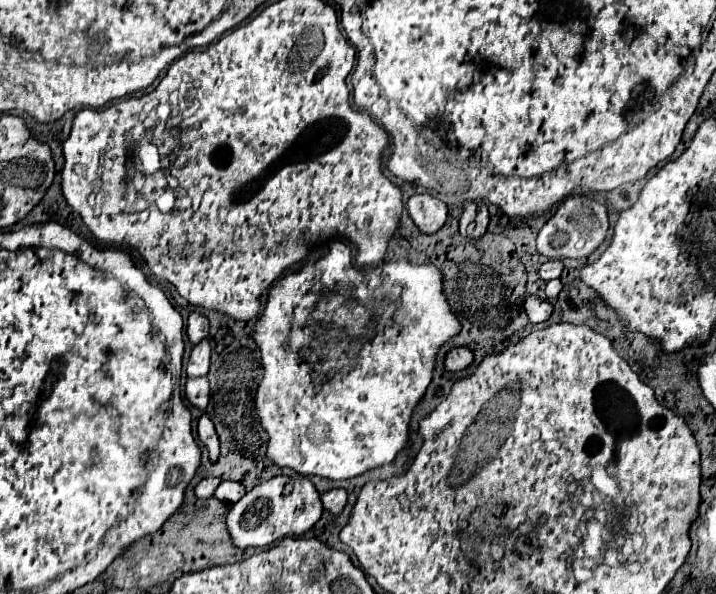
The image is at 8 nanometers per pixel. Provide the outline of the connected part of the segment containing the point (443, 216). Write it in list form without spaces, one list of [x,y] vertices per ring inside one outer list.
[[[429,194],[411,196],[407,210],[423,234],[435,234],[447,220],[447,204]]]

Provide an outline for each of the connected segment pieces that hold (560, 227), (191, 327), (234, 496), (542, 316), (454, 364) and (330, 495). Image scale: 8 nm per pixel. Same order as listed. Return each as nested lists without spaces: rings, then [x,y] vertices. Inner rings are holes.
[[[569,196],[541,228],[537,236],[537,250],[549,260],[589,258],[605,242],[607,230],[609,230],[609,216],[603,204],[589,200],[587,196]]]
[[[191,312],[189,320],[187,320],[187,336],[189,336],[191,344],[197,344],[203,338],[207,338],[209,336],[209,320],[203,314]]]
[[[221,482],[219,488],[215,490],[215,498],[219,498],[225,504],[235,504],[243,494],[245,494],[245,486],[239,486],[239,482]]]
[[[533,294],[525,296],[523,308],[525,308],[525,312],[527,312],[527,316],[529,316],[529,320],[533,324],[545,322],[551,316],[551,312],[553,312],[553,304],[549,300],[541,300],[541,298],[533,296]]]
[[[459,346],[459,348],[453,348],[453,350],[447,352],[447,356],[445,356],[445,370],[449,370],[449,372],[463,370],[471,362],[473,362],[473,352],[469,348],[465,348],[465,346]]]
[[[331,488],[327,492],[323,492],[321,496],[323,508],[331,514],[339,514],[343,510],[343,506],[347,504],[347,492],[343,488]]]

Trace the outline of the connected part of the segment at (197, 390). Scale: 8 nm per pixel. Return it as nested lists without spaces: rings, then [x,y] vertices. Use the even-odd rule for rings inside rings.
[[[207,378],[187,380],[187,384],[185,384],[185,396],[187,396],[187,400],[195,408],[205,410],[207,404],[209,404],[209,382],[207,382]]]

